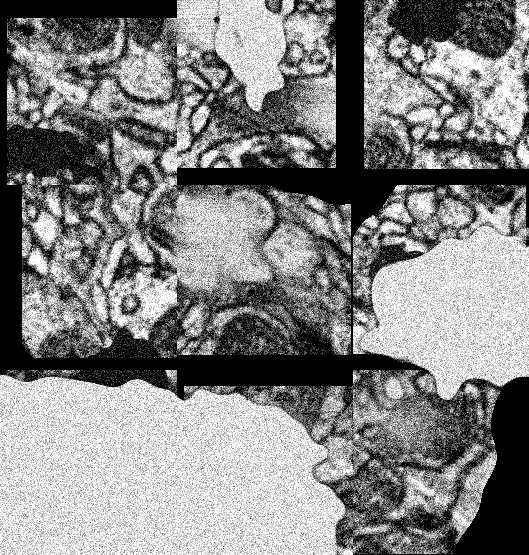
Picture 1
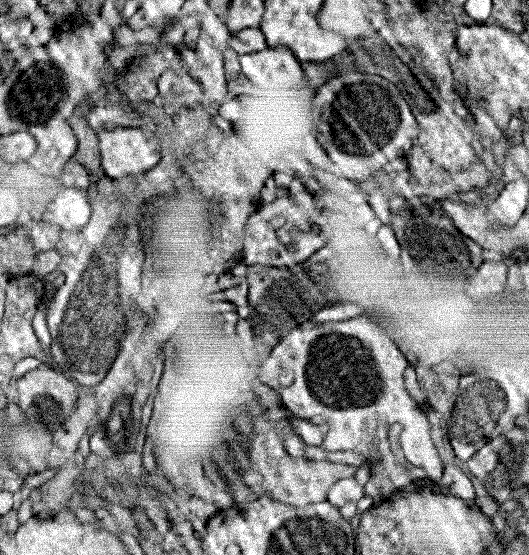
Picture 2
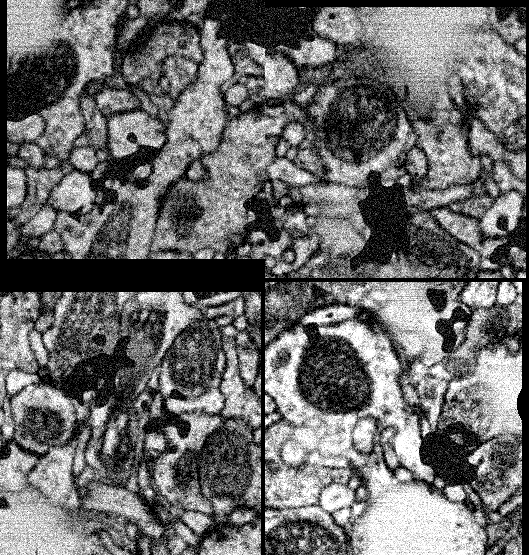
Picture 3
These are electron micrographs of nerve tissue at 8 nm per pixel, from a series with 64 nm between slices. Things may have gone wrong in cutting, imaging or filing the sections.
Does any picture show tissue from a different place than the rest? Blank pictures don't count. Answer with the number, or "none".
none

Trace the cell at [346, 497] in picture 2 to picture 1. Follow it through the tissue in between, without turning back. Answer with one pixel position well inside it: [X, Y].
[425, 116]

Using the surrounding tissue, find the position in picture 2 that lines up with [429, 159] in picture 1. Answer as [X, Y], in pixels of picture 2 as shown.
[371, 524]

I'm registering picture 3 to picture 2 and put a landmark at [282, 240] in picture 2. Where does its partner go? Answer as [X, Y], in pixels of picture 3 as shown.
[279, 246]

